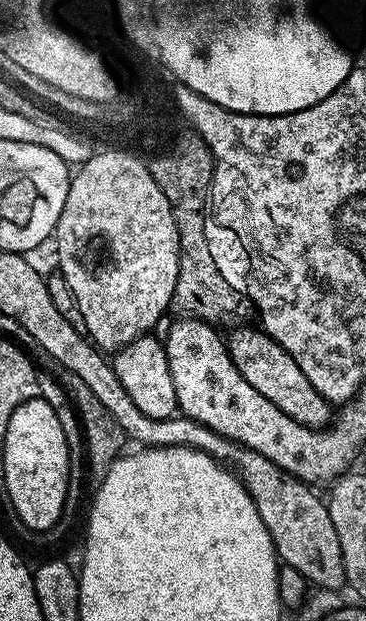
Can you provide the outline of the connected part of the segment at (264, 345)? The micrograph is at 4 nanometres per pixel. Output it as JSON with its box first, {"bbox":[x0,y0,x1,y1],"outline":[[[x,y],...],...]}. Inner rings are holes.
{"bbox":[226,325,332,429],"outline":[[[240,325],[233,328],[230,337],[228,335],[226,339],[230,358],[236,369],[240,371],[240,375],[255,387],[260,395],[264,395],[270,402],[275,403],[280,411],[284,411],[302,425],[310,429],[329,426],[332,421],[331,402],[319,395],[308,381],[308,377],[300,370],[299,364],[267,335],[265,330],[258,327],[252,329],[248,326]]]}

